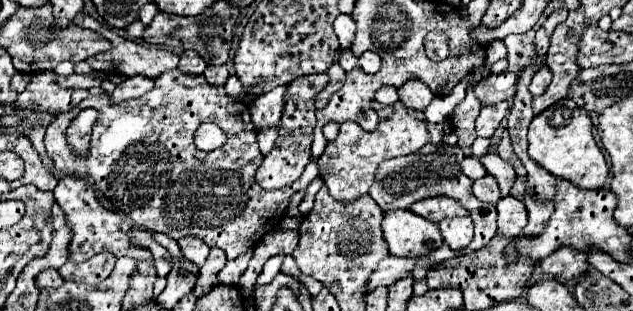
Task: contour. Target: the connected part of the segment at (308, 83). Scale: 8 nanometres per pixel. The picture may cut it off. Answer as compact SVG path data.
M324 73L318 75L306 75L302 79L294 79L288 85L286 91L286 107L284 107L284 115L280 121L280 129L278 129L278 139L272 147L272 151L262 159L260 167L256 169L256 183L262 189L282 189L292 185L304 171L306 163L310 161L310 145L312 145L312 131L316 127L316 107L314 107L314 97L318 91L324 89L324 85L328 83L328 77Z

